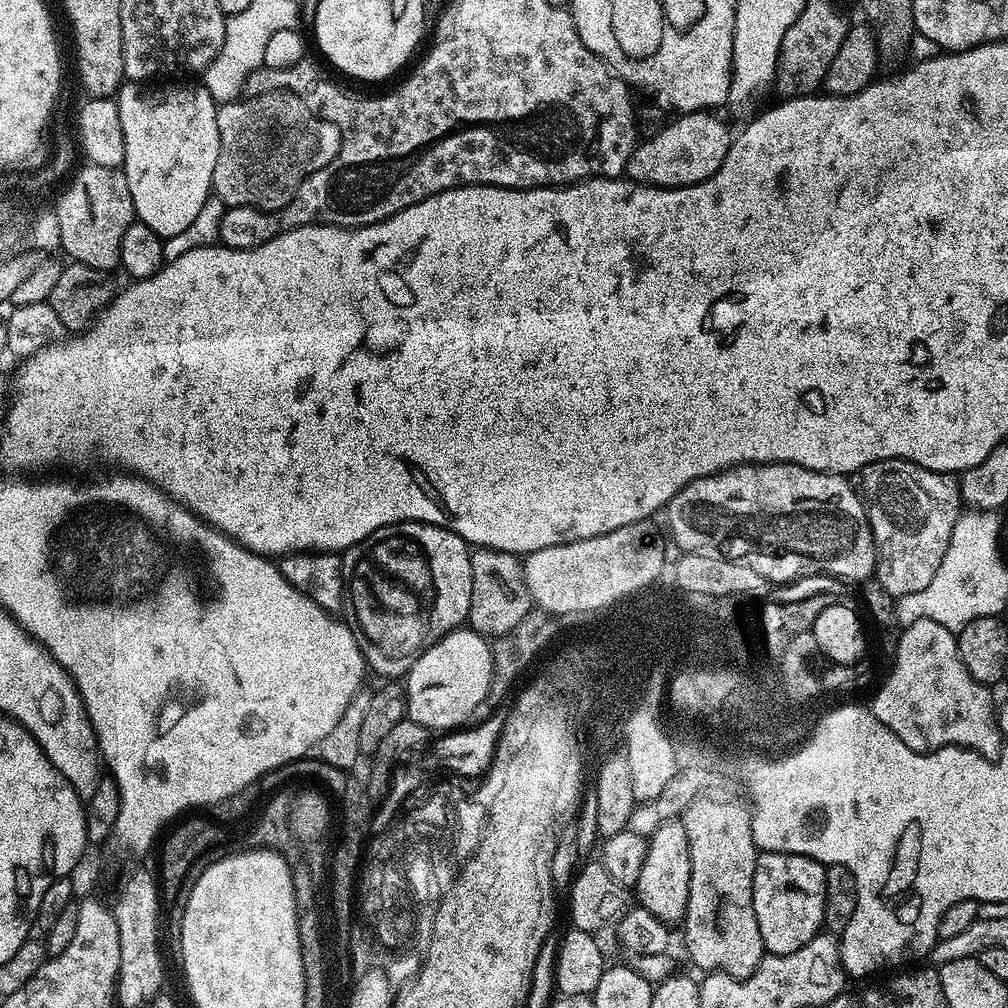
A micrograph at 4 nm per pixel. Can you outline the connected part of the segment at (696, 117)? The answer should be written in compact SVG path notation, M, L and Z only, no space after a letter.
M708 110L686 112L669 120L661 132L637 143L628 159L627 179L654 188L689 188L709 180L720 169L734 136L716 114Z

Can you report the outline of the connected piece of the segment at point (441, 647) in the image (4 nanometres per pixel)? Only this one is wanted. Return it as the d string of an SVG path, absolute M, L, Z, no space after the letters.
M471 630L449 632L414 662L406 677L406 699L422 727L456 730L467 725L472 711L489 699L494 652L489 641Z

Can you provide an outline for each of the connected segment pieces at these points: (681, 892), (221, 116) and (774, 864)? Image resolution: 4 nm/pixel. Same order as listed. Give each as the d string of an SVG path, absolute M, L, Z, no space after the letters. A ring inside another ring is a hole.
M679 819L670 820L661 825L648 840L646 862L642 862L642 870L638 874L638 882L634 896L639 907L650 910L654 918L665 925L683 921L684 911L688 905L690 894L690 850L683 823Z
M287 90L221 103L216 117L220 149L212 171L212 192L229 208L250 206L279 212L296 196L302 181L334 162L340 149L338 126L315 116Z
M760 852L757 855L752 875L752 901L754 918L758 918L758 931L762 934L765 953L774 956L794 954L794 950L806 946L806 942L813 940L821 931L826 898L824 870L825 865L811 860L809 856L799 856L793 852Z

